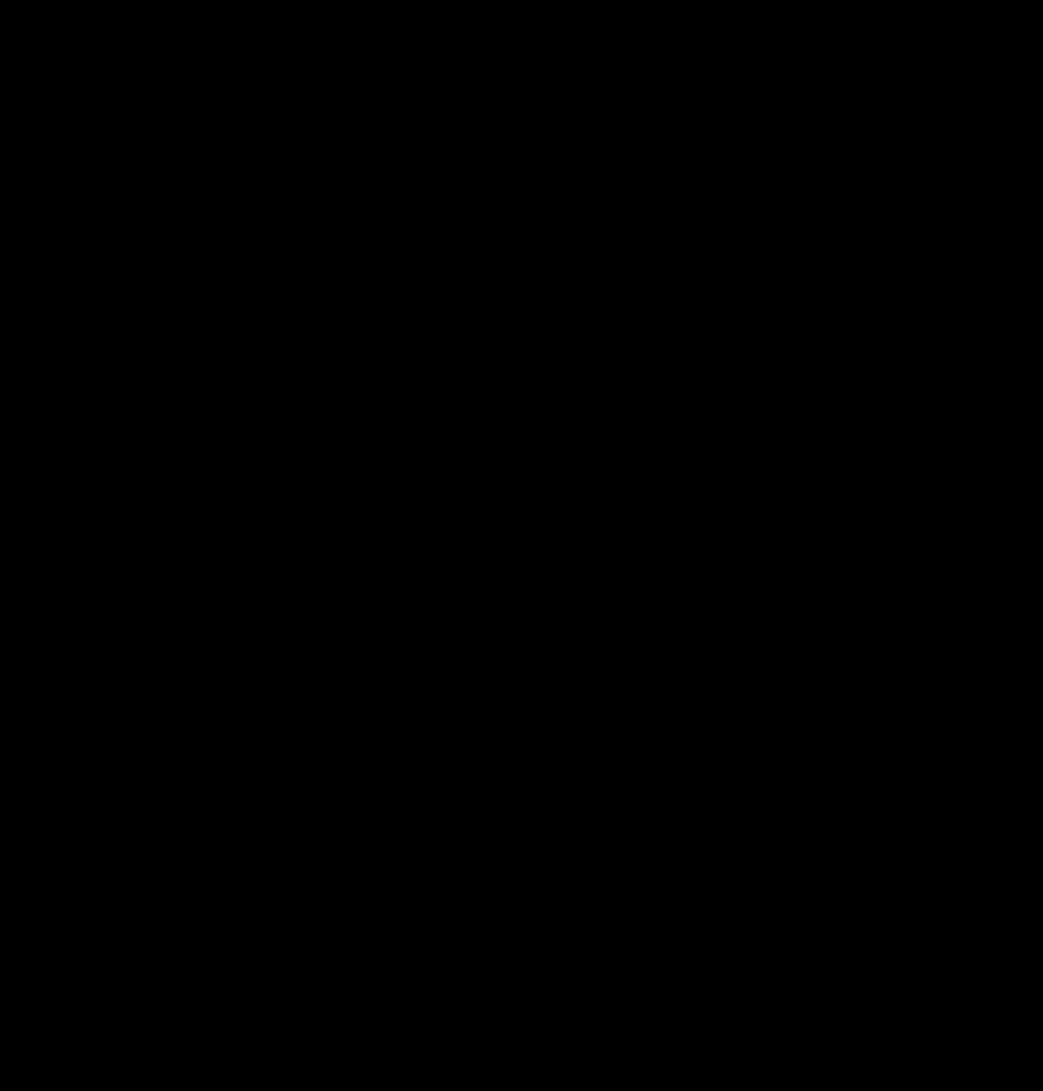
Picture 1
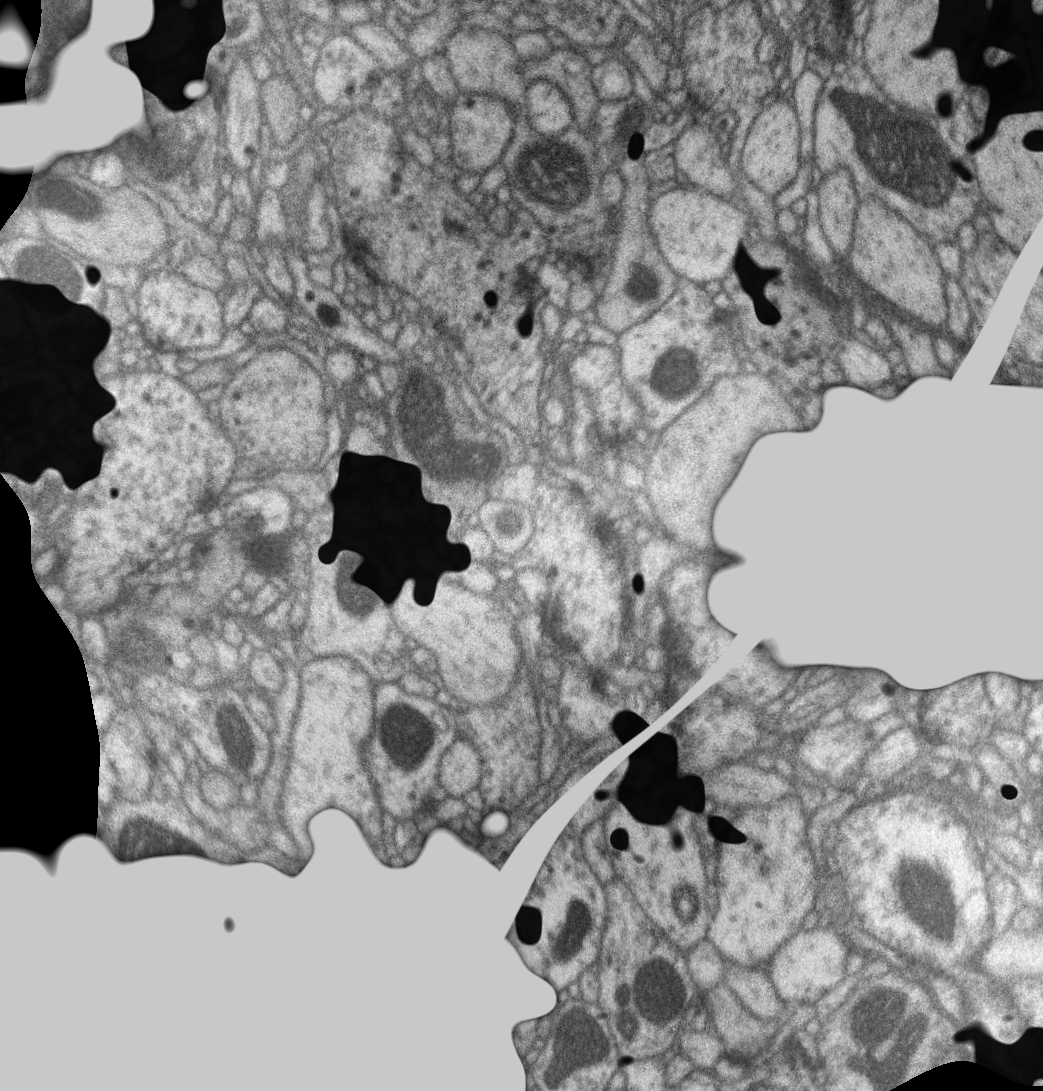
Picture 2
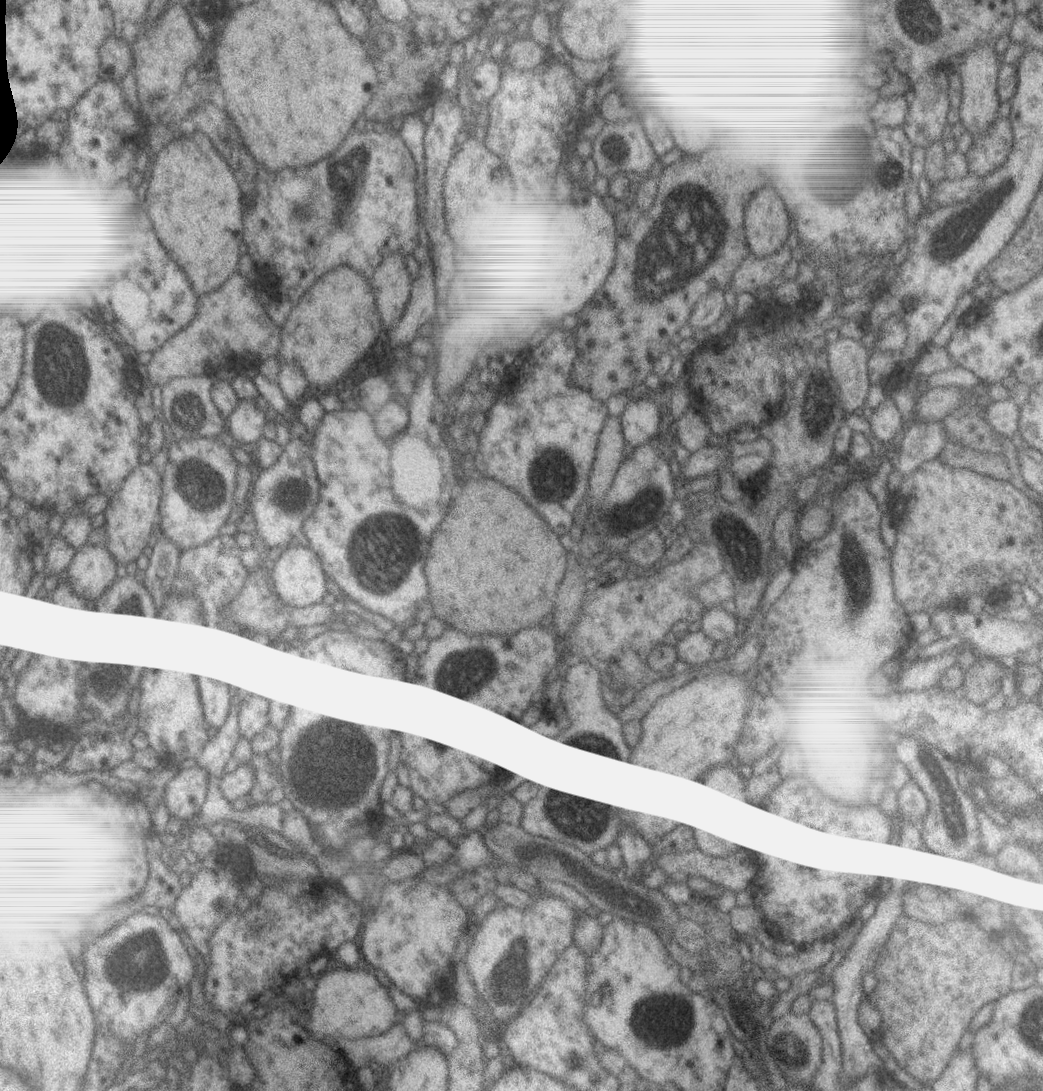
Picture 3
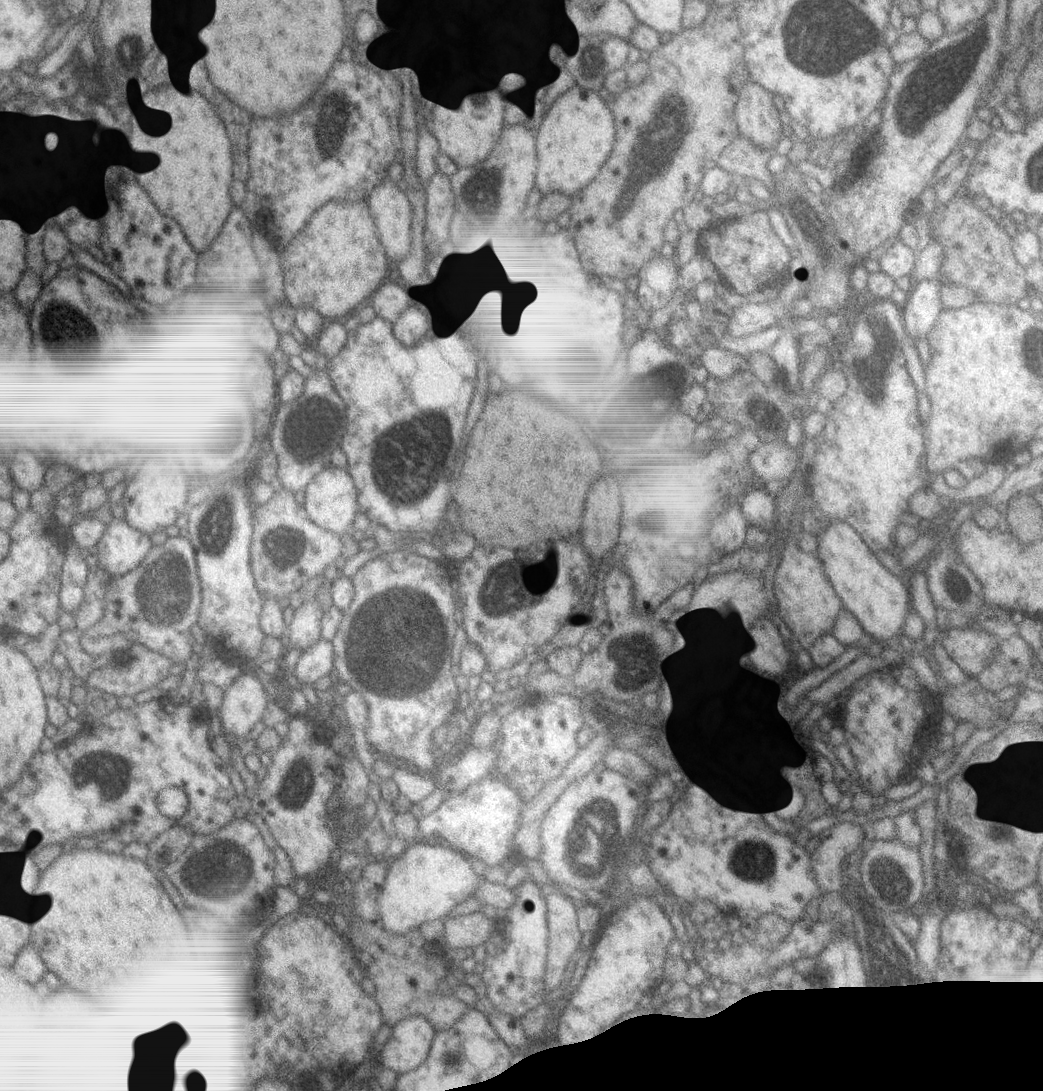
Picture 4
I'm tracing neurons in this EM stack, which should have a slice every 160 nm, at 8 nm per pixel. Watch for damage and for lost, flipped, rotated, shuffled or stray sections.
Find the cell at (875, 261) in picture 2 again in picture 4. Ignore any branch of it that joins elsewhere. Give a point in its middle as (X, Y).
(335, 263)

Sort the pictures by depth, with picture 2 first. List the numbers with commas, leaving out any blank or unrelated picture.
2, 3, 4

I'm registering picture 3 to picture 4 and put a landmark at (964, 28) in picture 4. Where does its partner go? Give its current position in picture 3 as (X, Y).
(981, 181)

